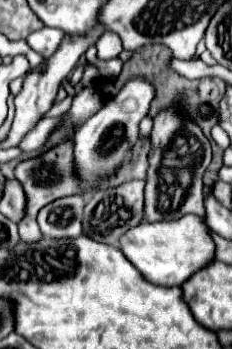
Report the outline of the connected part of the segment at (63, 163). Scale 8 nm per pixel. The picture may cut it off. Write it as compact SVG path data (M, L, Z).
M72 141L70 143L62 143L56 149L44 153L42 157L36 159L28 159L24 163L20 163L16 167L16 179L22 183L26 195L28 195L28 219L24 219L24 223L18 225L20 231L20 239L24 243L36 243L40 241L44 235L40 233L40 229L36 227L36 215L38 211L56 201L58 197L66 197L66 195L76 195L76 179L72 179Z

